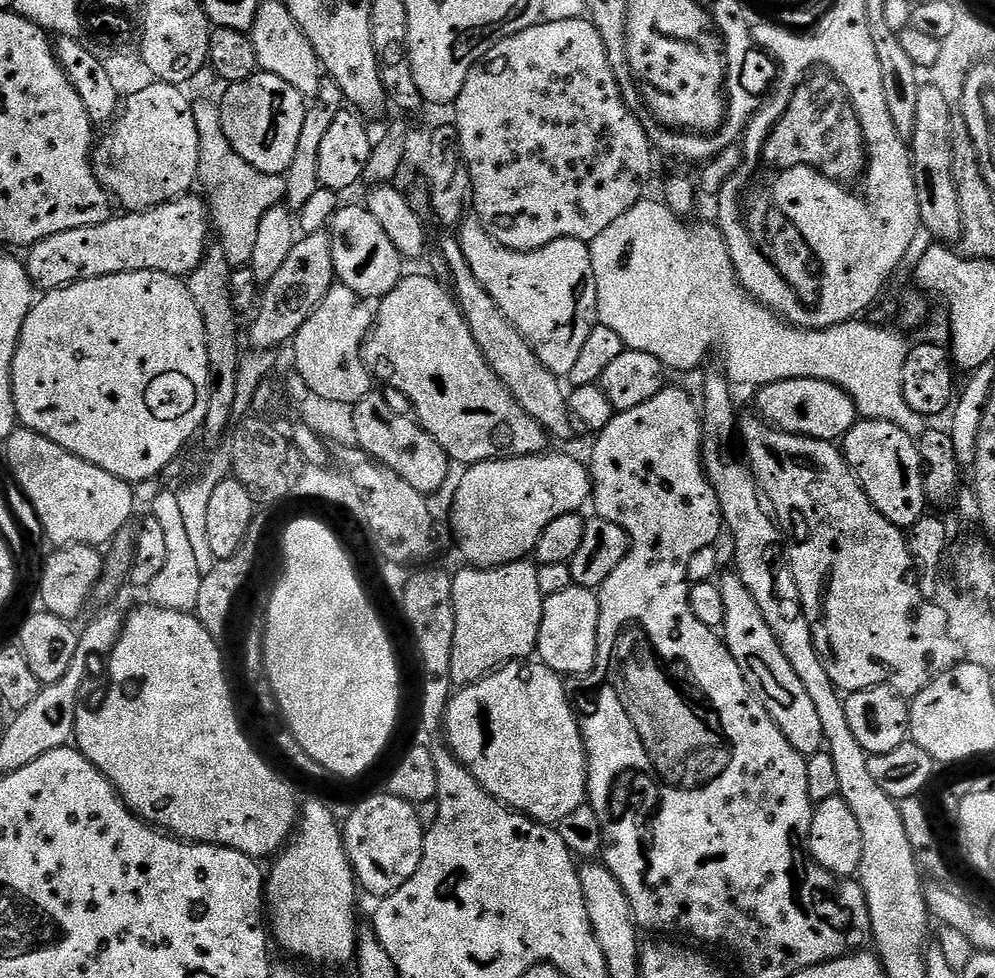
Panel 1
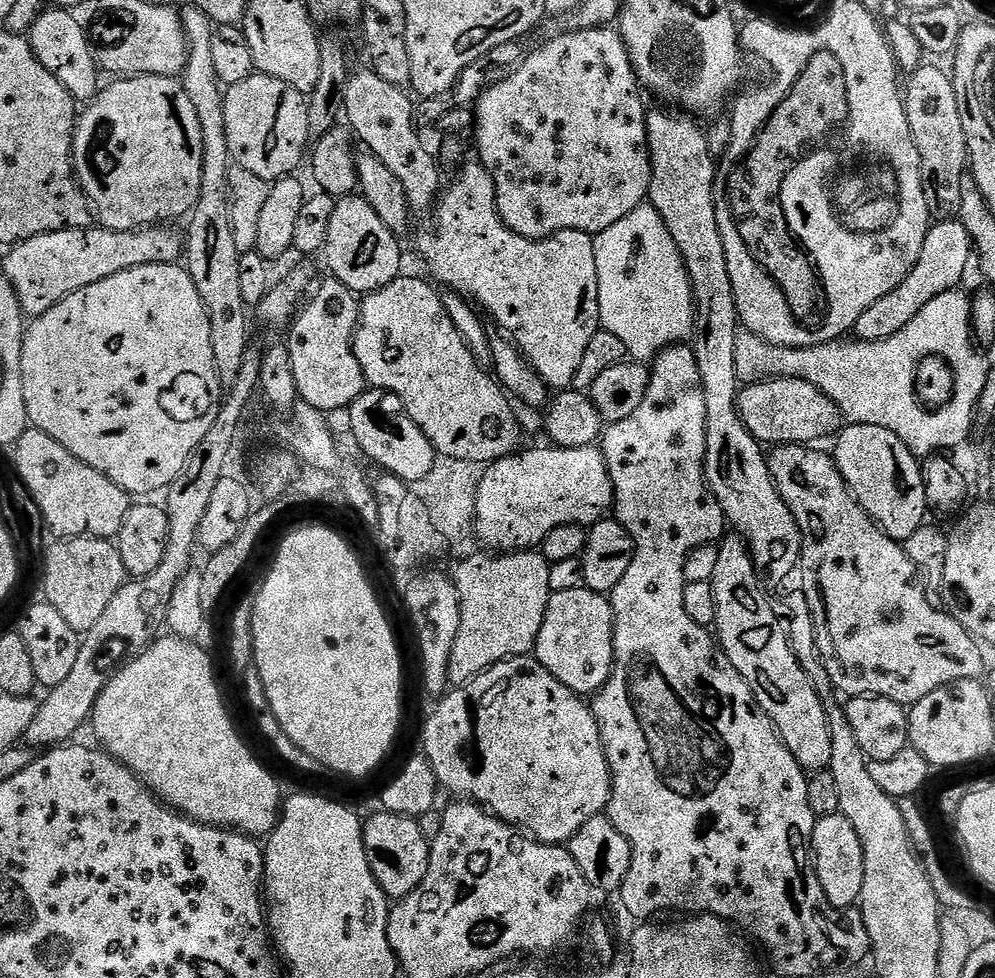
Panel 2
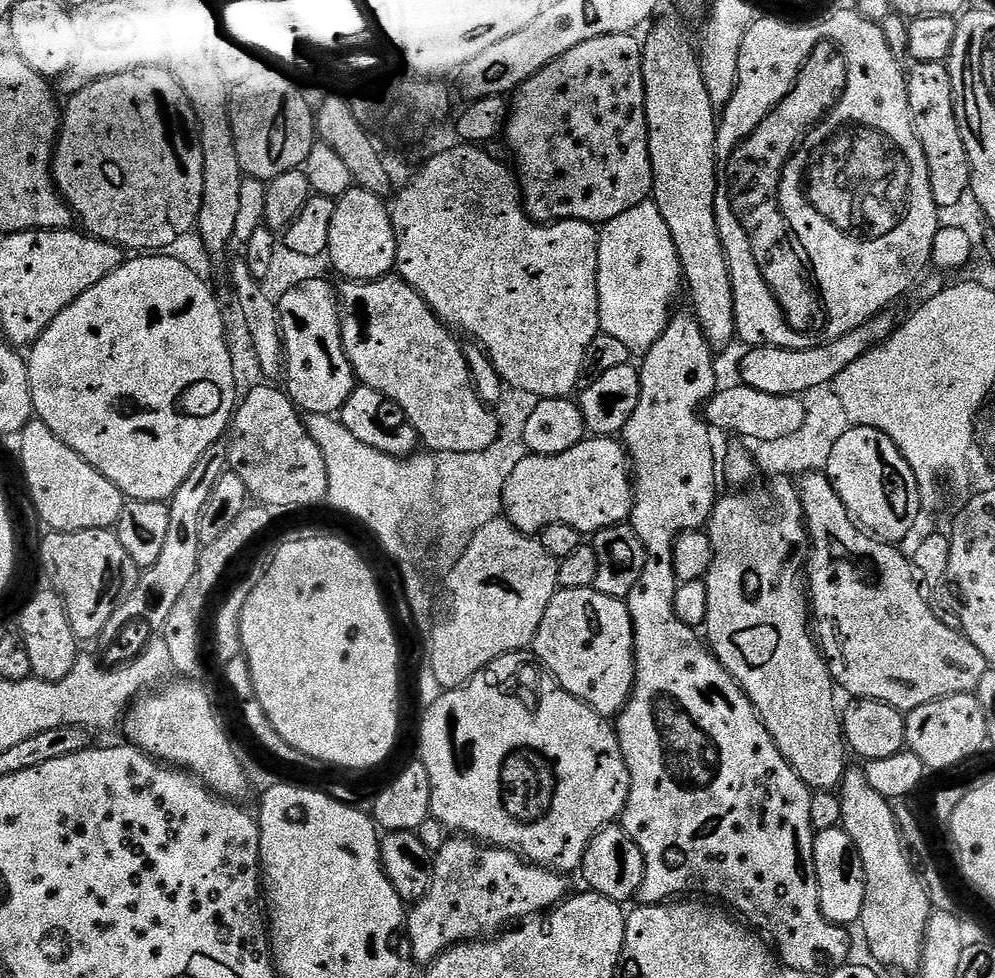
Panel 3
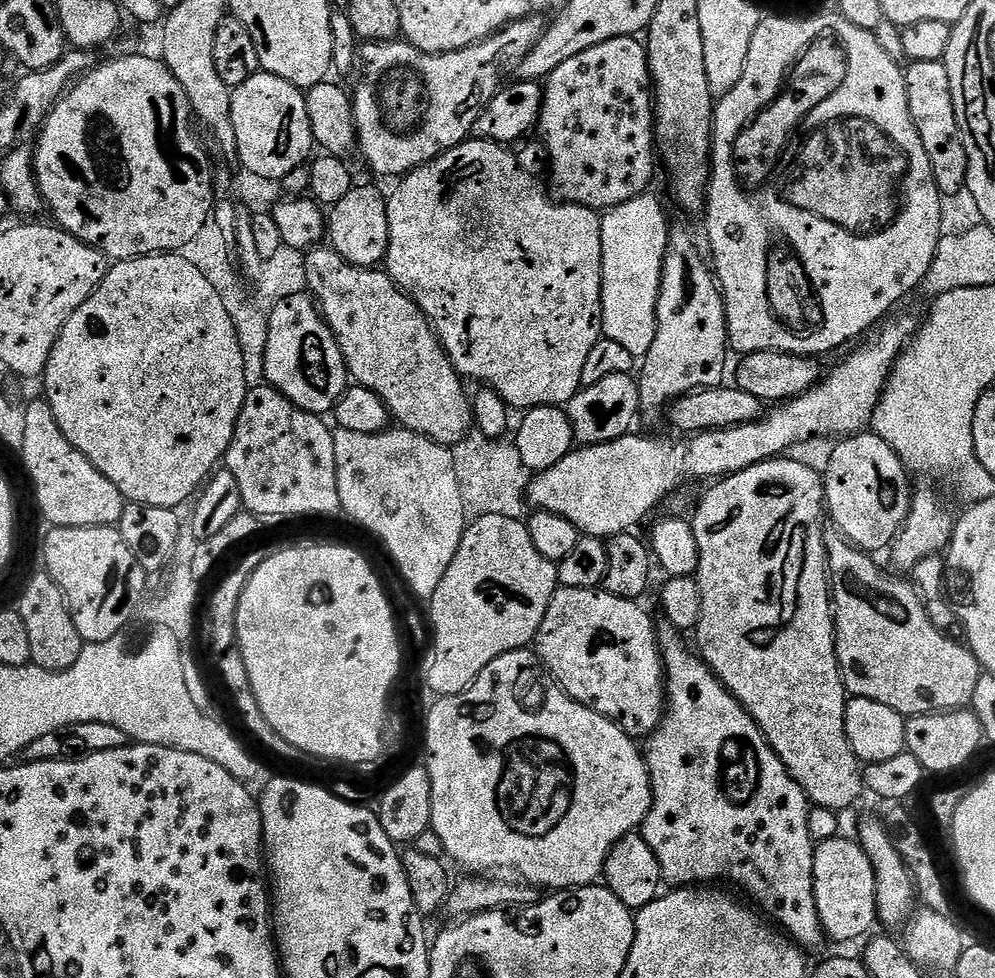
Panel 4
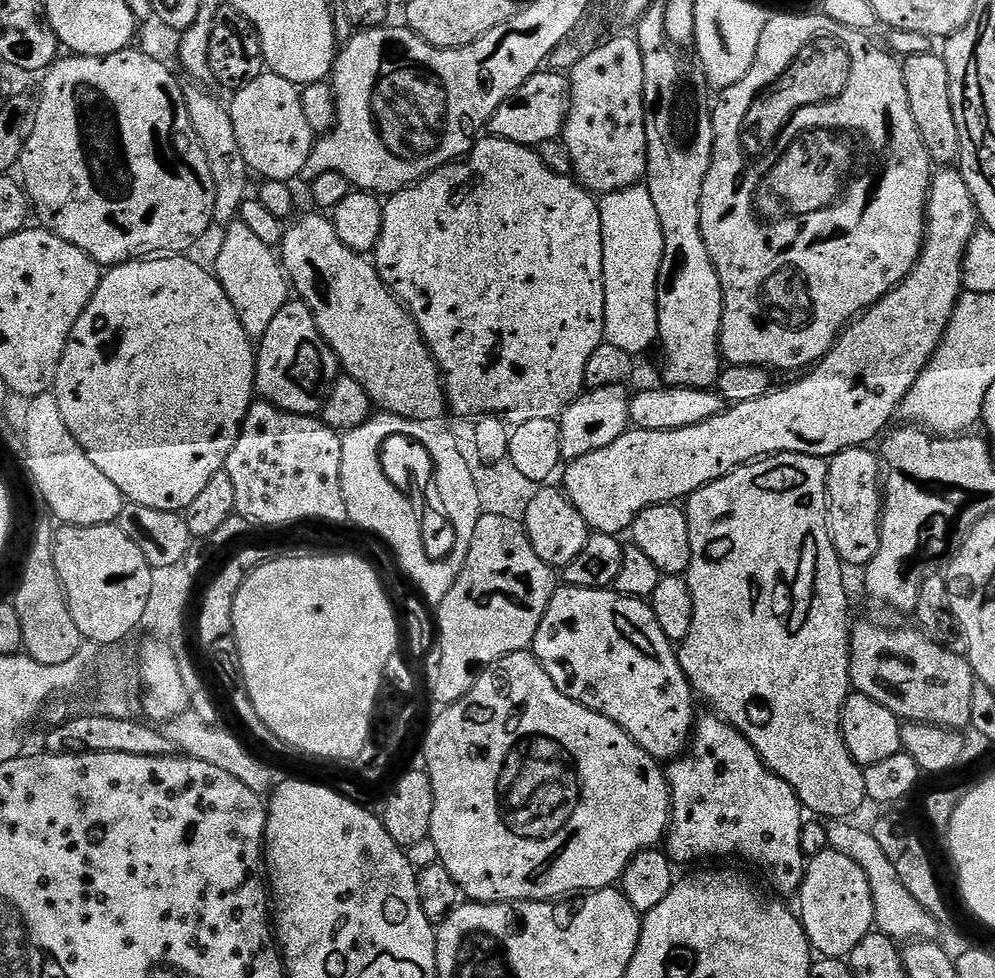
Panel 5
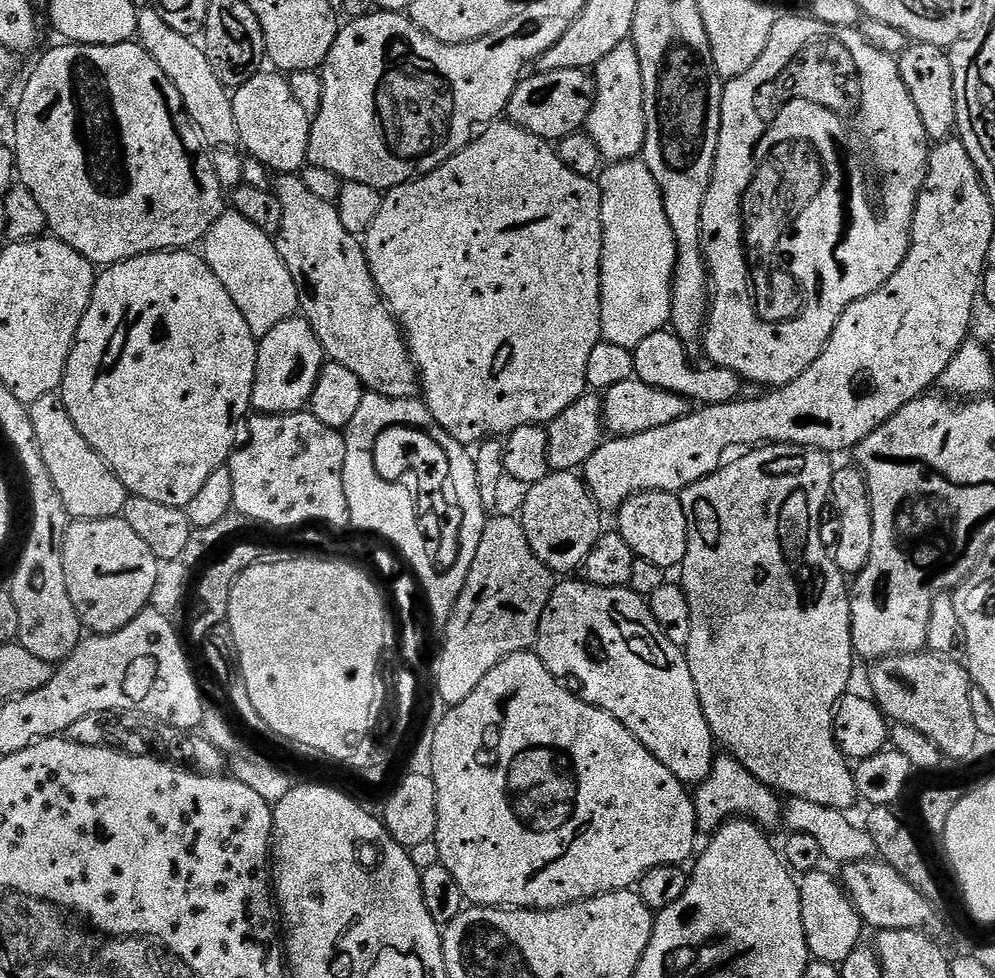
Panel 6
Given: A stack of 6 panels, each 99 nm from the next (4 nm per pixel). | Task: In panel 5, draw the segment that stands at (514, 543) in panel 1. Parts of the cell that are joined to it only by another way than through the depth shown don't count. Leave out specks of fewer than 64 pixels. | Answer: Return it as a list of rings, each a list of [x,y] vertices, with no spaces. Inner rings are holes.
[[[959,170],[937,171],[932,177],[932,187],[928,189],[924,247],[920,250],[920,257],[912,273],[867,312],[857,316],[840,333],[832,351],[827,352],[823,360],[804,374],[809,376],[785,388],[769,390],[762,398],[754,398],[754,402],[725,407],[724,411],[714,418],[706,418],[706,422],[698,426],[661,432],[633,427],[610,442],[610,446],[602,446],[602,450],[594,450],[594,454],[582,454],[582,458],[571,461],[567,465],[568,469],[563,469],[564,495],[579,510],[592,532],[605,532],[619,537],[620,532],[627,533],[631,529],[632,523],[647,508],[683,501],[693,492],[753,460],[777,456],[779,452],[831,458],[851,448],[871,445],[871,440],[889,427],[887,424],[891,422],[892,416],[894,420],[899,413],[900,403],[914,382],[918,382],[922,370],[944,338],[944,331],[962,295],[964,256],[977,229],[976,203],[962,174]]]

